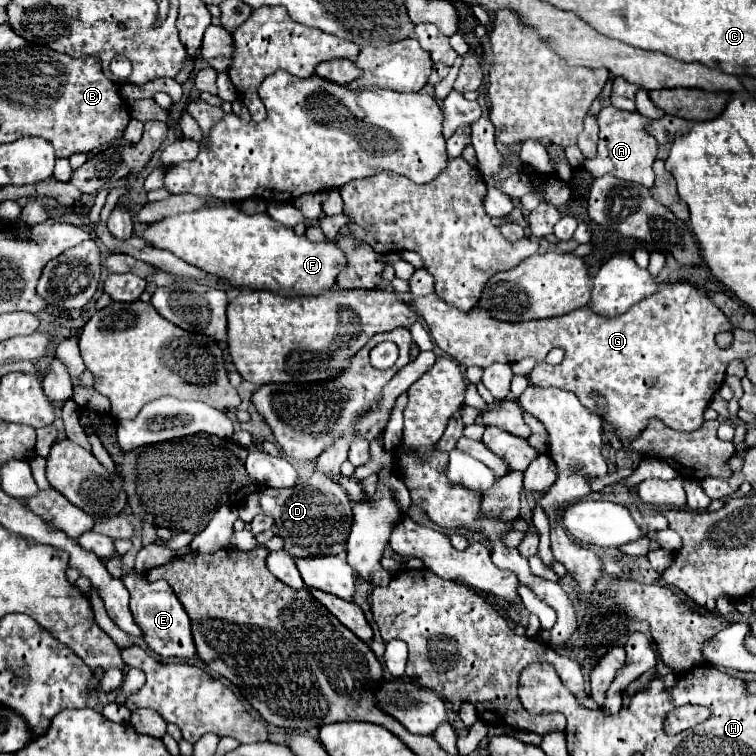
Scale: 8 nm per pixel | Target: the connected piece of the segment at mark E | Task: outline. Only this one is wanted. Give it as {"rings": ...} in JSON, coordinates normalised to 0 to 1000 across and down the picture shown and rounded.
{"rings":[[[169,755],[161,763],[161,771],[172,782],[172,806],[175,806],[177,821],[190,835],[193,853],[214,869],[241,869],[241,872],[259,869],[259,856],[257,856],[257,845],[251,837],[249,811],[238,800],[238,795],[230,790],[228,776],[220,769],[198,771],[190,761],[185,761],[180,755]]]}

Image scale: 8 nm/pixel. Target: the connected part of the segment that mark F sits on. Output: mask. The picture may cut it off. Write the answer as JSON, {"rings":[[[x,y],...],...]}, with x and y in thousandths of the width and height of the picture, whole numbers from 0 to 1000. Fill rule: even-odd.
{"rings":[[[283,271],[267,274],[254,282],[238,282],[212,295],[196,298],[190,306],[190,316],[217,332],[230,335],[235,343],[270,356],[272,361],[296,369],[304,380],[312,382],[333,382],[333,385],[373,385],[376,393],[418,393],[431,388],[442,374],[450,358],[458,353],[460,343],[455,332],[444,324],[444,319],[423,319],[413,321],[399,311],[392,311],[389,303],[368,298],[368,292],[357,290],[354,284],[325,284],[317,279],[315,271]]]}

